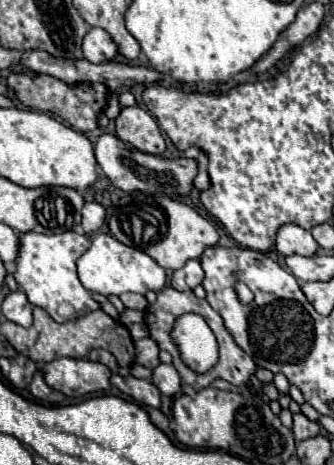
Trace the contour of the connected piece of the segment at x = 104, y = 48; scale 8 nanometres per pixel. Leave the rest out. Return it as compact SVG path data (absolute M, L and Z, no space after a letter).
M89 28L89 32L83 38L81 50L85 60L91 60L97 64L103 60L113 60L117 54L117 44L103 28Z

